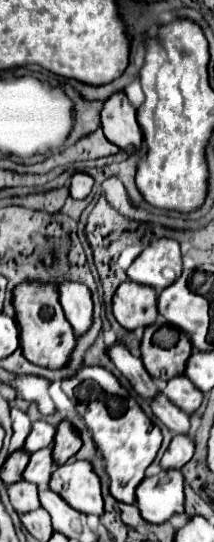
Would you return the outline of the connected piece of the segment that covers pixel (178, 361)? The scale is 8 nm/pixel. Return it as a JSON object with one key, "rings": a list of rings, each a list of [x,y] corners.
{"rings":[[[146,329],[140,345],[140,353],[146,371],[158,381],[168,381],[172,377],[184,375],[186,361],[190,357],[190,339],[186,333],[182,333],[180,341],[172,349],[160,349],[150,343],[148,329]]]}

